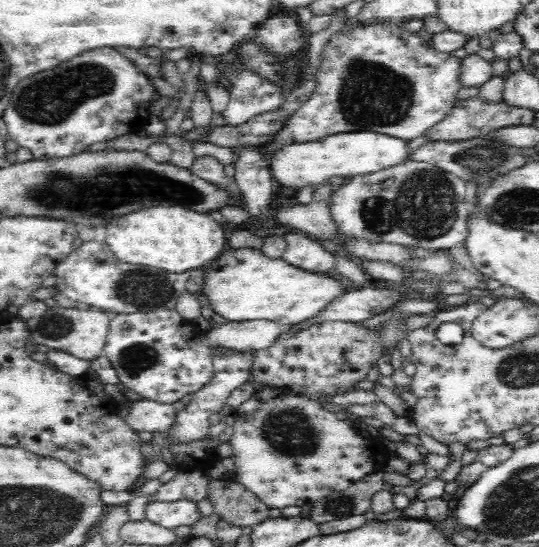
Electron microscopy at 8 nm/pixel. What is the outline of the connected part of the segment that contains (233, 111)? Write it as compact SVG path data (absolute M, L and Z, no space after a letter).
M226 62L224 76L232 82L232 88L227 93L230 95L223 115L223 125L230 127L242 125L250 118L268 111L278 111L284 103L283 94L271 83L259 79L255 75L244 71L235 73Z

